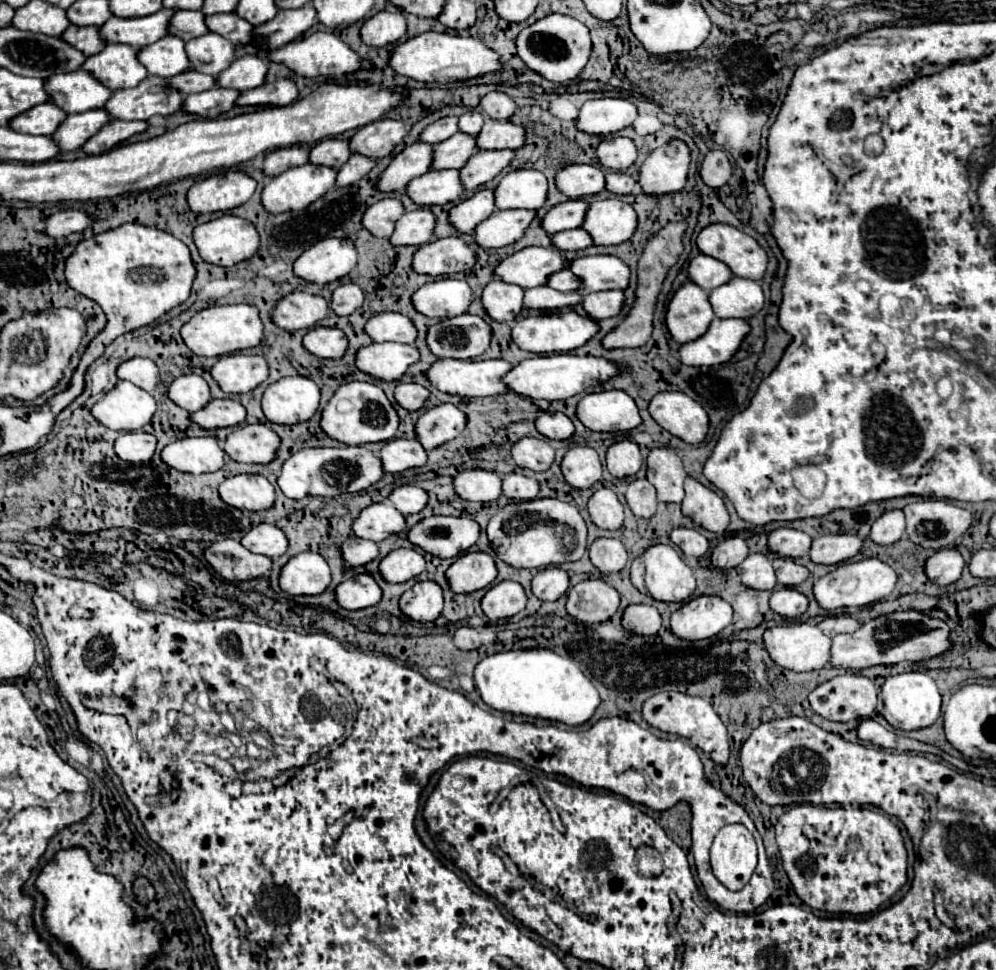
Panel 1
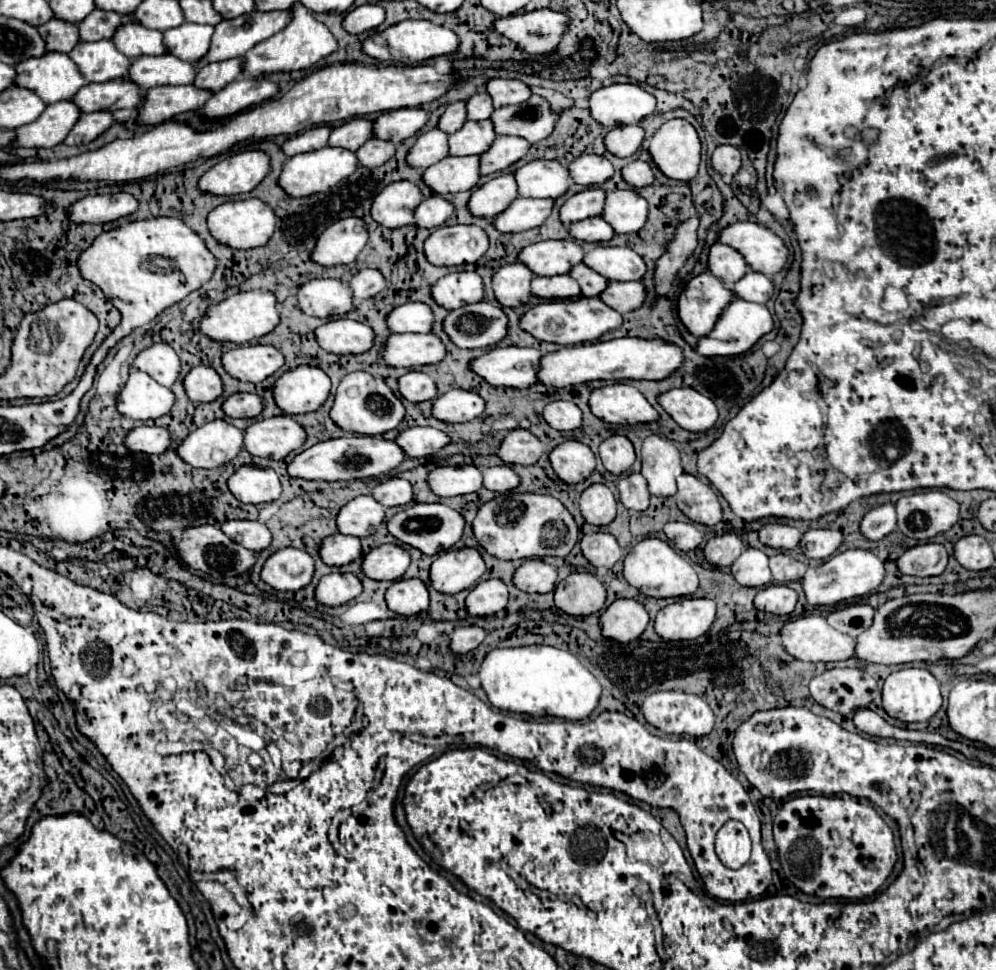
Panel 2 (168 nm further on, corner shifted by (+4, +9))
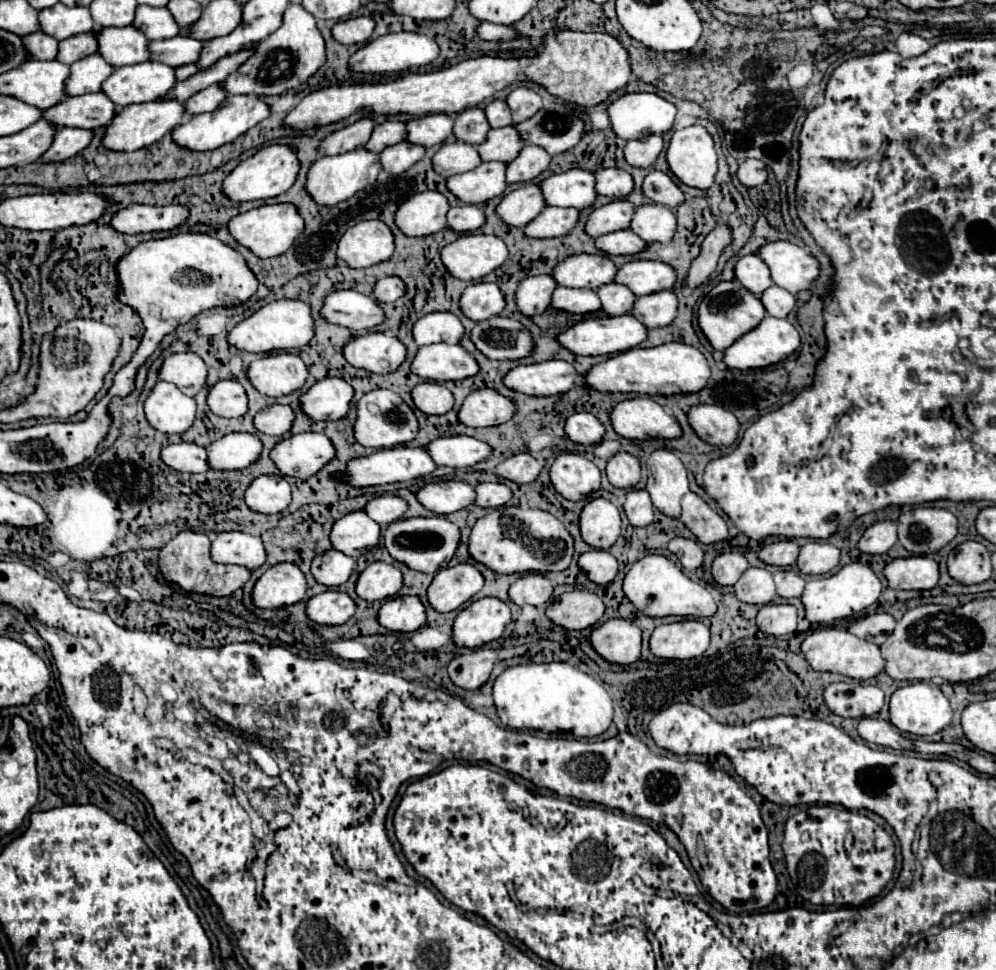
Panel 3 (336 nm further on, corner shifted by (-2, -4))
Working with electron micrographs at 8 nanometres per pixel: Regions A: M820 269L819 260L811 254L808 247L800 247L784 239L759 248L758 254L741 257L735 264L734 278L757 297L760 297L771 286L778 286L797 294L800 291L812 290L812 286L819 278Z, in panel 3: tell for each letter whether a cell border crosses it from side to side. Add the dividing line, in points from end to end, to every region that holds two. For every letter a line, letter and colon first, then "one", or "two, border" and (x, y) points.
A: two, border (758, 254), (768, 267), (774, 285)

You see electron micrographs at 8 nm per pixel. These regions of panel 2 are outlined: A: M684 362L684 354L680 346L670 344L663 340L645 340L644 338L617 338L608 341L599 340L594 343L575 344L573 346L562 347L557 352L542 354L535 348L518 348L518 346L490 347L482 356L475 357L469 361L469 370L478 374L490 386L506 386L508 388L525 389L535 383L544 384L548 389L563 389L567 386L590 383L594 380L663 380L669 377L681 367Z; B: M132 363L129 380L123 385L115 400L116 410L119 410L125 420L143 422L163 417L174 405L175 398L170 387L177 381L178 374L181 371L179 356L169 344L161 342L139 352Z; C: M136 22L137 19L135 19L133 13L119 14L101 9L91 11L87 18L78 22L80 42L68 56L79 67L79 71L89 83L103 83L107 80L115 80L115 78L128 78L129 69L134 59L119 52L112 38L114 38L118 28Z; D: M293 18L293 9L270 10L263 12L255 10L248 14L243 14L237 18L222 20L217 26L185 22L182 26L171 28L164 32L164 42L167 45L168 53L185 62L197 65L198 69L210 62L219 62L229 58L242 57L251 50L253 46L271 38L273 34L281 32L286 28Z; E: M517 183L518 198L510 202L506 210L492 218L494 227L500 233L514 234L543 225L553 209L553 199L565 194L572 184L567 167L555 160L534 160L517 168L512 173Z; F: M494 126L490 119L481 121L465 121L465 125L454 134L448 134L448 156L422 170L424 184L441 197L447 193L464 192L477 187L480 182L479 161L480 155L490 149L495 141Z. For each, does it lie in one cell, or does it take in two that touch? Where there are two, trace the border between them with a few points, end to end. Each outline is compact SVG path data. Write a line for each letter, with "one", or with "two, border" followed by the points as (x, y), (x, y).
A: two, border (542, 354), (538, 359), (537, 365), (538, 382)
B: two, border (131, 370), (136, 368), (144, 371), (158, 383), (169, 387)
C: two, border (111, 39), (103, 38), (93, 41), (80, 41)
D: two, border (214, 27), (210, 46), (197, 64)
E: two, border (518, 196), (550, 197), (552, 199)
F: two, border (479, 155), (463, 155), (448, 156)

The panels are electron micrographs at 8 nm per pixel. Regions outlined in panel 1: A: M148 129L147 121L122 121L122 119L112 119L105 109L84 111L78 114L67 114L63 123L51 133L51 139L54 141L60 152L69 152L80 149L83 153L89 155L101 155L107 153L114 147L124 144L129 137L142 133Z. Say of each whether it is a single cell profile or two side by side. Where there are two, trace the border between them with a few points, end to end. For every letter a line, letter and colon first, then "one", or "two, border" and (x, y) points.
A: two, border (111, 120), (103, 124), (80, 148)

